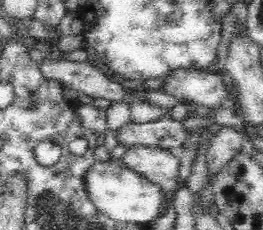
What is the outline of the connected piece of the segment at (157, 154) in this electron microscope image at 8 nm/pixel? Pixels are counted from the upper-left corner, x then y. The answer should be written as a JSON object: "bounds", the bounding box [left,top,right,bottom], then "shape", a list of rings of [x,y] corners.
{"bounds":[121,145,179,194],"shape":[[[135,145],[124,154],[121,161],[134,172],[159,184],[166,194],[172,194],[179,186],[179,157],[160,146]]]}

